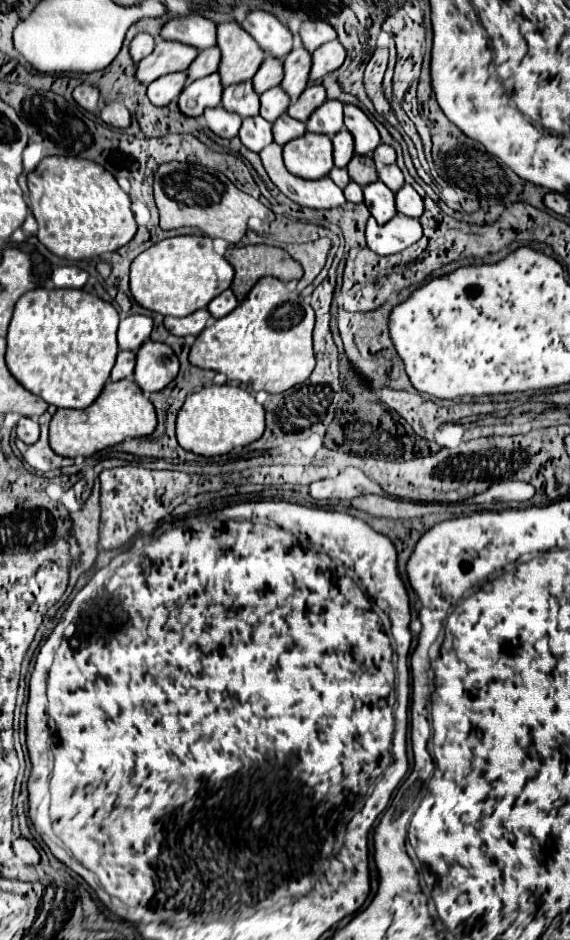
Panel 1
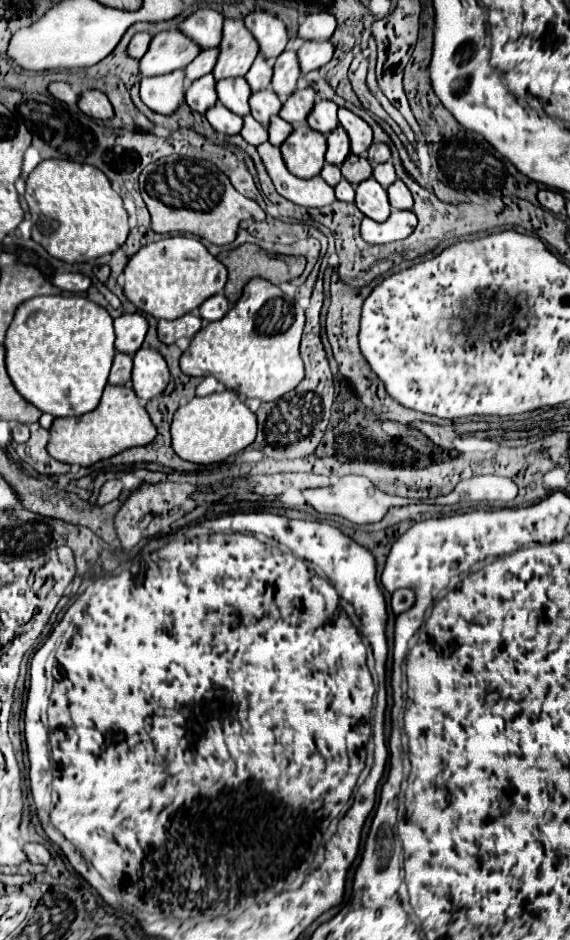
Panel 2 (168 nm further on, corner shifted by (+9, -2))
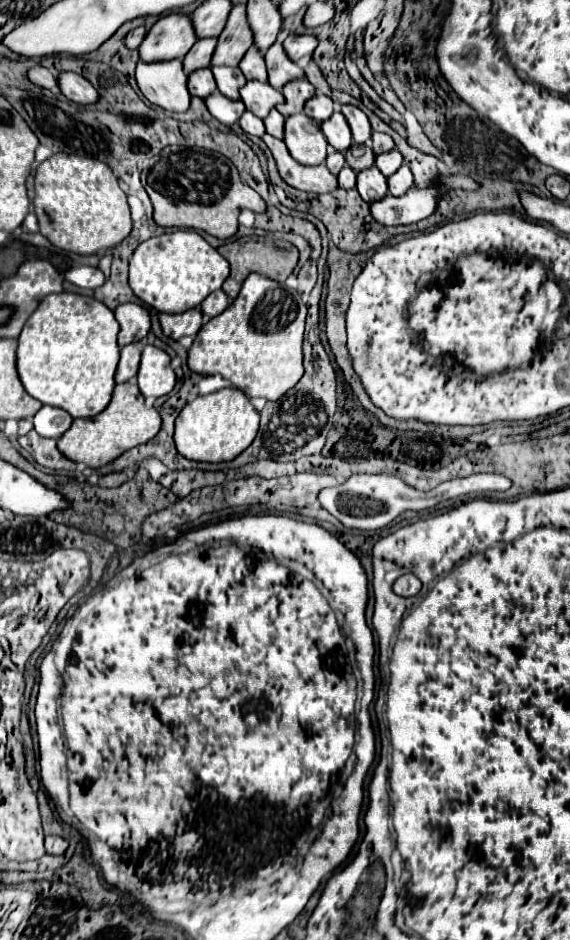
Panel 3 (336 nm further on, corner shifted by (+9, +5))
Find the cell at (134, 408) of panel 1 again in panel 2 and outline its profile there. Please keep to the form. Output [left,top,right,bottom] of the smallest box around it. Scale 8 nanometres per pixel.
[47,386,157,466]

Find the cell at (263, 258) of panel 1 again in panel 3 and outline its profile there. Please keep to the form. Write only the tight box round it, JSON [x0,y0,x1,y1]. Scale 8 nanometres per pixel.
[217,237,299,299]

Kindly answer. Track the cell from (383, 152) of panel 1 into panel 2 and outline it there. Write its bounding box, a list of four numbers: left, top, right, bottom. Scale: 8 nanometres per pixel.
[367,142,391,164]

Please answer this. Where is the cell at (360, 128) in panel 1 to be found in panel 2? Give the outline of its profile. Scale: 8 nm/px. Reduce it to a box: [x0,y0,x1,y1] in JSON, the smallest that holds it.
[339,108,373,154]

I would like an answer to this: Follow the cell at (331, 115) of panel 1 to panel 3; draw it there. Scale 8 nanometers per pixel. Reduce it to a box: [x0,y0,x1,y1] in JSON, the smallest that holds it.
[305,95,335,123]

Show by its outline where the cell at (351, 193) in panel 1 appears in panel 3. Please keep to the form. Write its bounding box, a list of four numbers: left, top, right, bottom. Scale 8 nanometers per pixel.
[337,165,355,189]

